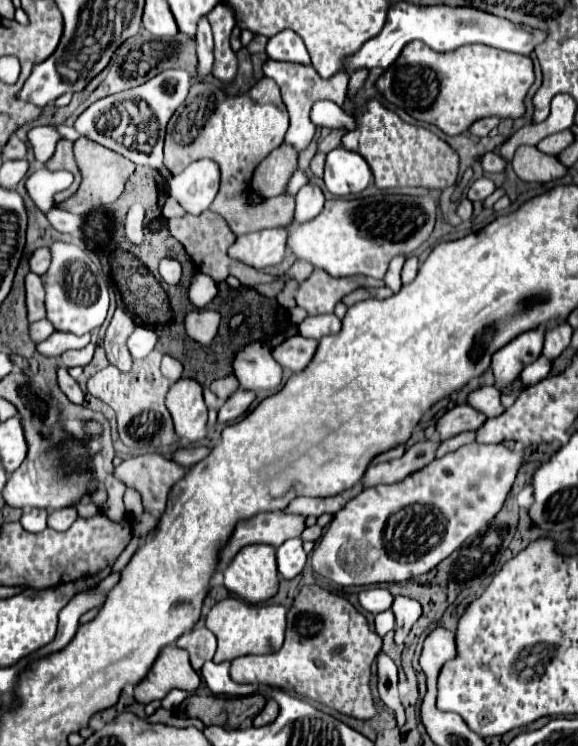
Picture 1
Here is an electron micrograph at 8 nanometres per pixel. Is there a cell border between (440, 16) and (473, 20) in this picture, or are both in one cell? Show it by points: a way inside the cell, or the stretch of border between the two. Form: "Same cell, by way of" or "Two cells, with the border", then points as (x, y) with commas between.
Same cell, by way of (443, 10)

